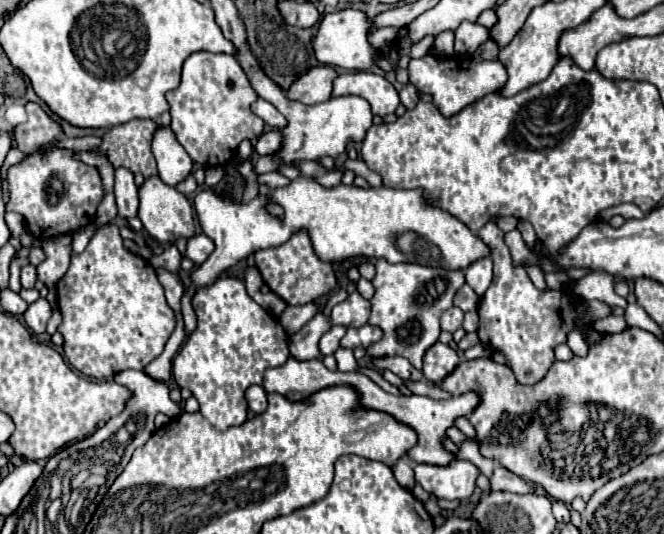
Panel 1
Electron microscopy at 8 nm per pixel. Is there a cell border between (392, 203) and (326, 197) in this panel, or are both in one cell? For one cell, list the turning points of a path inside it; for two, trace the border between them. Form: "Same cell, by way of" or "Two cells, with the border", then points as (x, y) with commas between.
Same cell, by way of (372, 194)

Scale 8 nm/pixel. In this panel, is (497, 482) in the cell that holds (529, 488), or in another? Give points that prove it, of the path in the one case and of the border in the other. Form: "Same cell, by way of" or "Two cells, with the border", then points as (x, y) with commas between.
Same cell, by way of (513, 484)

